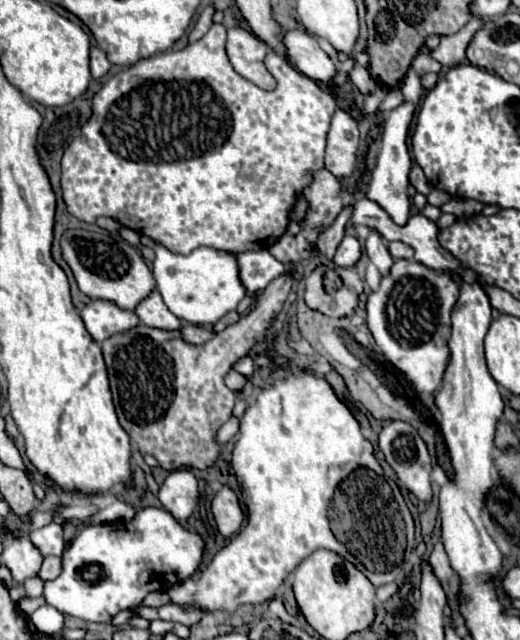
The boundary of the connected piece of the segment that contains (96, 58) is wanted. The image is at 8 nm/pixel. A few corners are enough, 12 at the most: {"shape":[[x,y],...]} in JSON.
{"shape":[[97,46],[91,48],[91,76],[109,72],[109,60]]}

